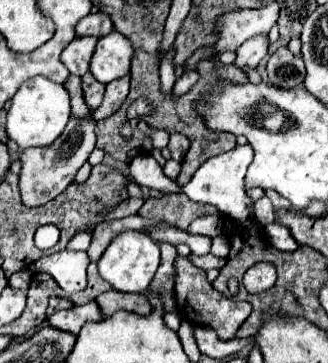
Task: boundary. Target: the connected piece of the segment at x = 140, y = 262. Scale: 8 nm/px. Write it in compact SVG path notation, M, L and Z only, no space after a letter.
M123 230L111 240L111 244L103 252L101 260L97 262L97 268L99 268L99 274L113 286L113 290L139 294L149 288L149 284L159 268L159 262L161 262L159 244L149 234L143 234L139 230Z

